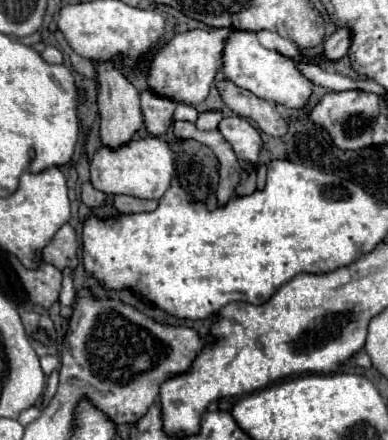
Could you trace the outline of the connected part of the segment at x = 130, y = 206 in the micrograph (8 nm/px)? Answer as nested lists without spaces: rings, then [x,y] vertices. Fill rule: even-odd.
[[[115,196],[113,206],[117,212],[129,214],[129,212],[151,212],[153,208],[157,208],[157,202],[155,200],[141,200],[135,196]]]

